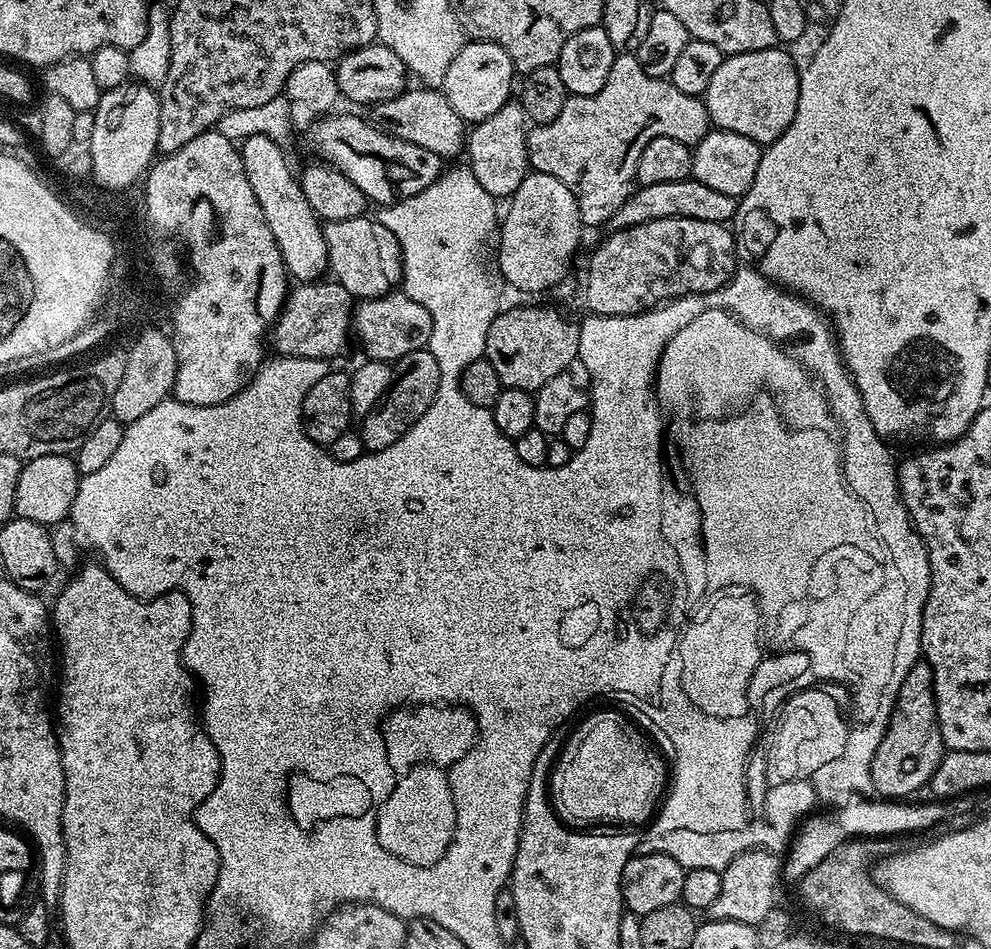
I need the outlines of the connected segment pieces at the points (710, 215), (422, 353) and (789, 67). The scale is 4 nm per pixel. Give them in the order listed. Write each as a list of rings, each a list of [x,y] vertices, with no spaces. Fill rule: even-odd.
[[[694,179],[678,182],[654,182],[637,187],[628,201],[612,215],[610,224],[613,229],[629,228],[645,224],[658,218],[698,218],[698,222],[714,222],[727,225],[736,219],[737,197],[721,194],[710,186],[702,186],[702,182]]]
[[[427,348],[414,350],[395,361],[394,371],[392,384],[386,389],[384,396],[373,406],[373,409],[362,417],[361,424],[364,425],[359,425],[358,428],[368,452],[381,452],[394,446],[394,442],[398,442],[398,438],[402,438],[402,434],[406,434],[406,430],[410,430],[410,426],[423,420],[426,410],[436,402],[436,391],[440,385],[440,371],[438,361]]]
[[[783,47],[767,48],[743,52],[733,56],[725,55],[722,66],[718,66],[714,78],[710,78],[710,86],[702,97],[708,108],[708,119],[716,128],[734,134],[742,134],[742,138],[750,138],[761,146],[772,144],[794,122],[794,110],[798,110],[798,90],[800,89],[801,69],[796,68],[792,56]]]

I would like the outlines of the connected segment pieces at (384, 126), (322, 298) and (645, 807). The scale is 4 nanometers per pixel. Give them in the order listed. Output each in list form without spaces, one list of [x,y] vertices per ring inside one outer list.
[[[432,86],[416,87],[420,88],[409,87],[400,95],[375,105],[370,113],[372,123],[384,132],[402,138],[402,142],[414,142],[414,146],[434,150],[434,154],[442,158],[456,156],[459,152],[461,155],[466,148],[465,120],[458,114],[454,114],[454,106],[450,106],[443,91]]]
[[[321,278],[311,282],[300,282],[289,291],[280,316],[270,329],[270,348],[276,356],[294,358],[318,358],[331,361],[348,348],[350,321],[354,311],[354,300],[346,287],[335,279]]]
[[[604,706],[604,707],[608,707],[608,708],[602,709],[601,712],[594,713],[593,716],[589,718],[589,720],[582,721],[581,724],[578,725],[577,728],[573,730],[572,737],[570,737],[569,740],[565,742],[565,744],[562,744],[562,747],[559,749],[558,755],[556,757],[556,762],[555,764],[552,765],[552,778],[550,781],[550,795],[552,797],[552,808],[554,811],[556,811],[557,818],[560,821],[562,821],[562,823],[567,824],[568,827],[573,830],[588,830],[588,829],[591,829],[593,826],[600,826],[596,824],[612,824],[608,826],[615,826],[617,829],[620,829],[620,830],[636,830],[636,829],[639,829],[638,827],[639,824],[641,824],[641,826],[647,825],[649,821],[651,821],[653,817],[655,817],[666,795],[666,789],[669,787],[669,784],[670,784],[670,768],[669,768],[669,765],[666,763],[665,757],[662,755],[659,747],[657,747],[657,745],[653,743],[653,741],[649,739],[649,737],[645,735],[645,733],[641,731],[641,729],[637,727],[637,725],[633,723],[633,721],[629,719],[629,717],[625,715],[623,711],[617,710],[615,707],[612,707],[612,706]]]

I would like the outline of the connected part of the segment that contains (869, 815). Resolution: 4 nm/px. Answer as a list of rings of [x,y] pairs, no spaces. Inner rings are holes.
[[[962,795],[957,796],[954,802],[908,804],[912,802],[901,802],[896,798],[856,798],[843,806],[837,807],[835,810],[825,811],[823,813],[825,816],[820,816],[821,814],[809,815],[807,819],[799,825],[798,831],[795,833],[790,847],[787,849],[786,855],[783,857],[783,879],[785,881],[792,880],[792,882],[799,882],[803,876],[810,874],[810,870],[814,870],[814,866],[818,866],[818,862],[822,862],[822,858],[826,858],[826,854],[830,854],[830,850],[834,850],[846,840],[851,840],[853,838],[876,838],[872,836],[900,836],[903,832],[924,832],[927,828],[934,827],[935,824],[944,824],[947,820],[954,819],[959,812],[970,811],[972,804],[968,800],[970,799],[967,795]]]

